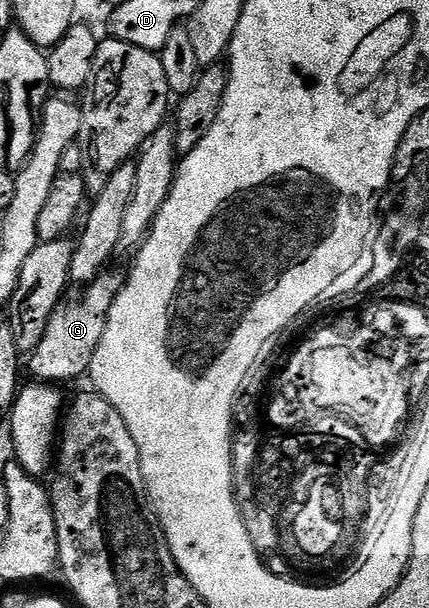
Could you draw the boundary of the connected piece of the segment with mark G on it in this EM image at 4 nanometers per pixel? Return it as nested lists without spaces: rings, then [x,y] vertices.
[[[104,270],[103,274],[98,275],[92,283],[86,284],[82,288],[83,300],[80,303],[70,303],[64,301],[57,305],[57,309],[53,309],[53,317],[49,317],[49,325],[45,329],[45,337],[41,337],[41,345],[37,345],[35,351],[30,352],[31,371],[36,380],[52,385],[63,385],[66,379],[79,379],[88,374],[91,370],[91,362],[93,361],[93,353],[97,349],[97,345],[101,345],[101,337],[107,328],[107,314],[113,305],[113,301],[117,297],[117,293],[123,290],[125,282],[122,274]]]

